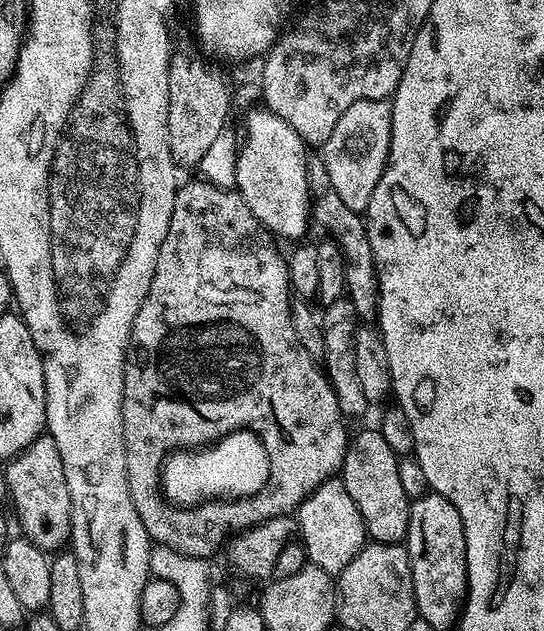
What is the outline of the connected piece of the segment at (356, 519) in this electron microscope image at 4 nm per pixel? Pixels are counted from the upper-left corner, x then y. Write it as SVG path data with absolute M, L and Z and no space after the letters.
M339 476L323 481L302 502L298 510L298 520L305 558L327 573L340 574L346 563L350 563L350 559L354 559L354 555L358 555L358 551L366 544L364 520L358 507L354 507L354 499L350 499L350 491L346 491Z

